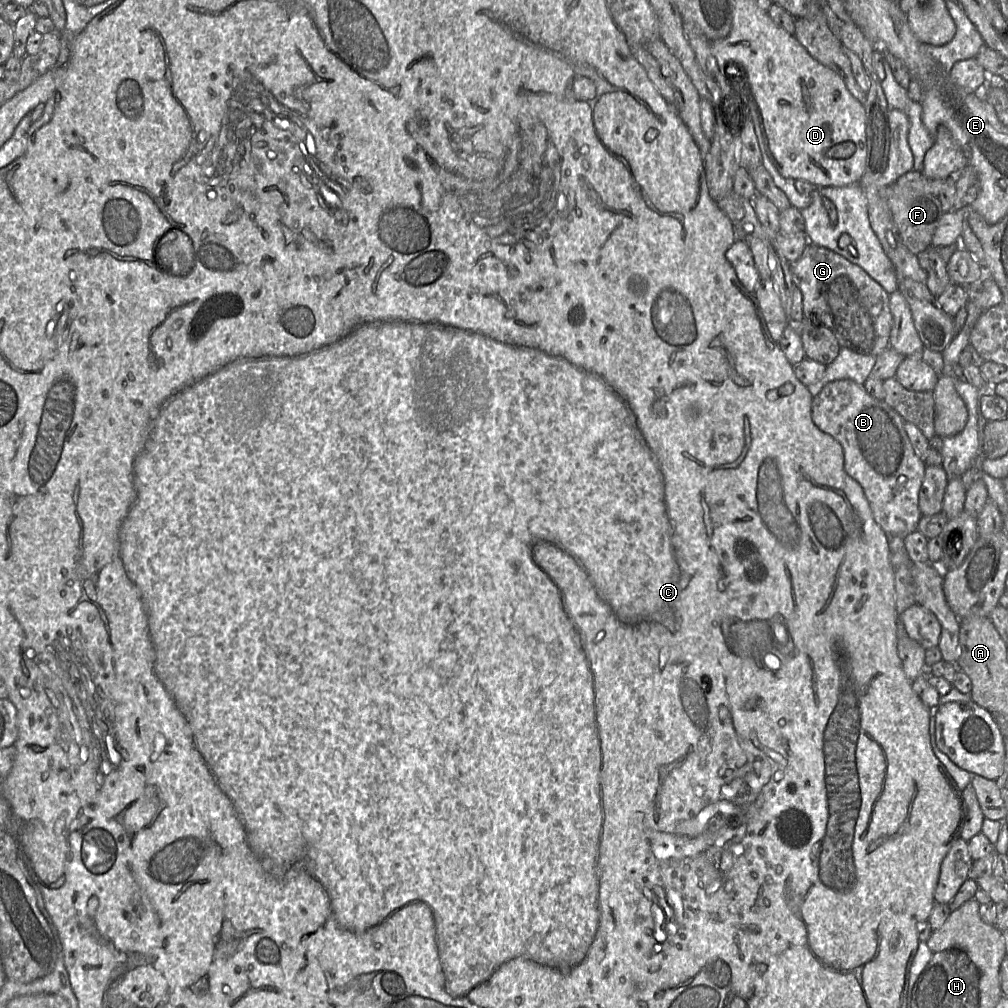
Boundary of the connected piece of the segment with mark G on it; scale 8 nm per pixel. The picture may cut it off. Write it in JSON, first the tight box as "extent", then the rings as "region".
{"extent":[790,243,893,357],"region":[[[808,243],[801,257],[790,263],[793,283],[803,296],[805,317],[830,329],[840,347],[877,357],[889,345],[893,318],[889,294],[860,266],[825,247]]]}

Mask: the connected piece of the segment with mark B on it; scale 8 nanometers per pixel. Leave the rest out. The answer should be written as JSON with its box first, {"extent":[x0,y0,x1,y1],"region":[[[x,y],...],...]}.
{"extent":[812,379,926,539],"region":[[[850,379],[829,382],[812,399],[812,419],[823,432],[831,435],[842,446],[844,469],[863,488],[876,522],[889,537],[904,539],[918,530],[922,517],[919,509],[919,492],[924,480],[926,464],[917,455],[905,431],[903,418],[884,400],[872,397],[864,384]]]}

